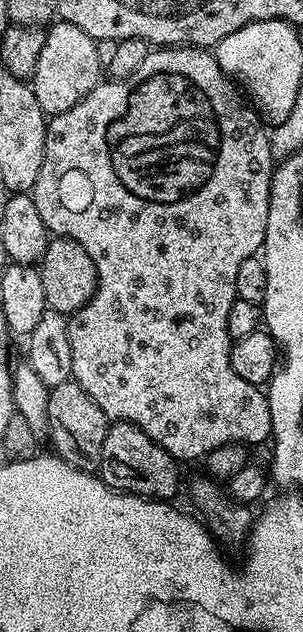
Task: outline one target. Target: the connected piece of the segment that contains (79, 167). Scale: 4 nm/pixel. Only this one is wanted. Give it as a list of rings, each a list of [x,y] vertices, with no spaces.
[[[200,46],[157,47],[155,50],[149,51],[146,62],[142,62],[142,66],[138,66],[138,70],[134,70],[134,74],[123,78],[105,79],[97,84],[94,90],[90,90],[90,94],[86,94],[86,98],[82,98],[82,102],[78,102],[78,106],[74,106],[70,110],[66,110],[62,114],[58,114],[48,120],[42,170],[38,170],[38,182],[32,187],[30,195],[34,206],[38,206],[38,214],[42,214],[42,222],[46,222],[49,233],[56,236],[68,236],[74,242],[78,242],[78,246],[82,246],[82,250],[86,250],[86,254],[90,254],[90,258],[94,258],[94,266],[98,274],[96,292],[92,296],[92,301],[68,316],[68,337],[70,338],[70,354],[72,355],[72,380],[80,384],[82,390],[86,390],[86,394],[90,394],[90,398],[94,398],[94,402],[98,402],[98,406],[107,414],[109,421],[138,426],[155,444],[162,446],[180,462],[196,459],[196,461],[199,461],[201,458],[210,455],[214,450],[218,450],[218,446],[226,446],[227,444],[253,446],[252,444],[260,444],[264,439],[267,441],[272,434],[272,419],[270,418],[268,397],[257,385],[246,382],[246,378],[242,378],[235,372],[234,366],[230,362],[233,338],[228,333],[230,306],[234,306],[234,302],[238,299],[236,295],[238,266],[242,266],[242,262],[246,258],[257,255],[263,249],[264,239],[266,238],[266,220],[270,210],[270,186],[272,185],[272,173],[274,171],[274,159],[271,156],[270,142],[269,129],[266,127],[260,113],[242,95],[241,89],[234,83],[233,77],[227,76],[221,70],[215,55]]]

